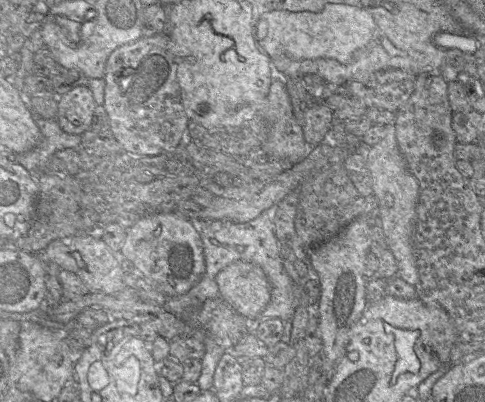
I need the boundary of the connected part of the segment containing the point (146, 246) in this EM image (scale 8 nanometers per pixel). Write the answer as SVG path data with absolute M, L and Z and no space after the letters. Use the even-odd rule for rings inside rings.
M174 211L140 219L126 230L120 251L133 263L139 275L155 283L168 297L189 292L205 271L199 233L189 220Z

